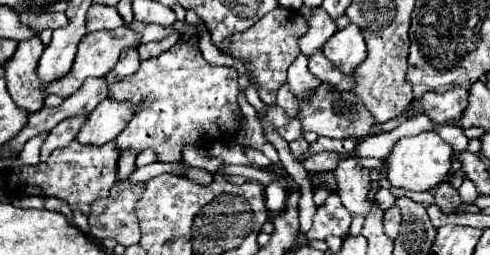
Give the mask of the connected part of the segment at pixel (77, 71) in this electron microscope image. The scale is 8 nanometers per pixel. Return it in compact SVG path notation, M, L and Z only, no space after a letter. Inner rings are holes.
M127 25L119 27L119 29L111 29L111 31L95 31L95 33L87 33L81 41L79 41L79 47L77 47L77 55L75 55L75 61L73 61L73 67L67 75L63 75L63 79L55 79L55 83L51 83L51 87L47 87L47 93L49 95L59 95L59 97L69 97L73 95L85 79L89 77L103 77L107 75L115 65L117 65L117 59L119 59L119 53L123 49L129 49L129 47L137 47L139 45L139 35L133 33Z

